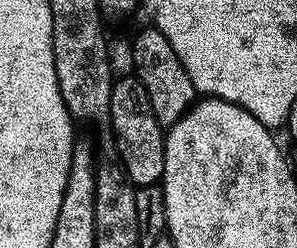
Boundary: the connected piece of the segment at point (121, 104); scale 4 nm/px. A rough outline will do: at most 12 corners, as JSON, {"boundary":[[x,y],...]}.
{"boundary":[[135,75],[113,79],[110,131],[133,185],[164,179],[165,129]]}

